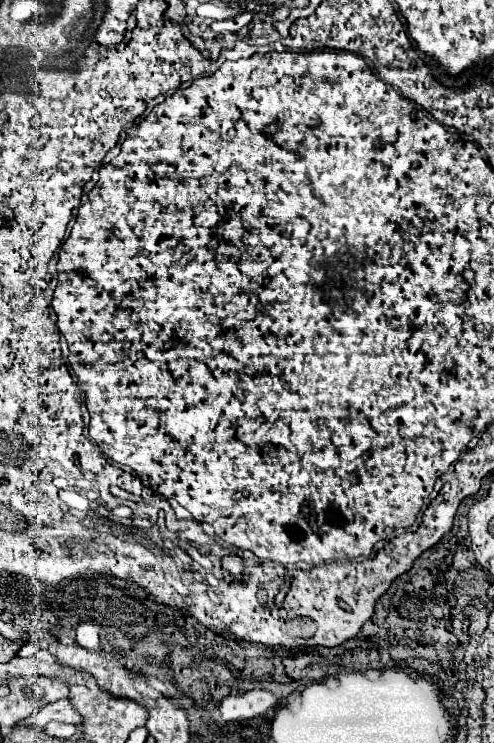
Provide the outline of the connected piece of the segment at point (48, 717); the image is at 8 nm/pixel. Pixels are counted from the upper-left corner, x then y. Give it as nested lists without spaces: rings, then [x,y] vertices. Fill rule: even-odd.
[[[59,699],[53,701],[49,705],[45,705],[45,709],[37,711],[37,715],[21,721],[23,725],[37,725],[37,727],[45,727],[49,721],[65,721],[65,723],[73,723],[73,725],[83,725],[85,719],[77,713],[77,709],[71,705],[71,699]]]

